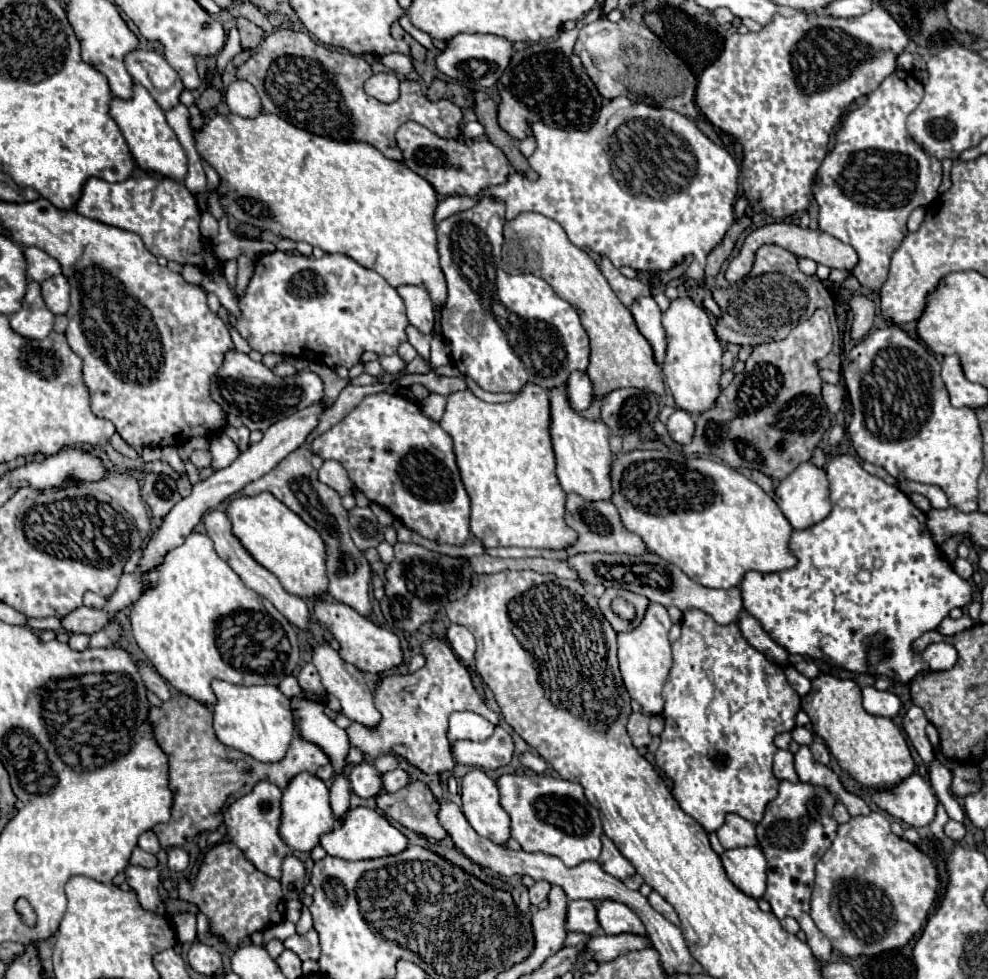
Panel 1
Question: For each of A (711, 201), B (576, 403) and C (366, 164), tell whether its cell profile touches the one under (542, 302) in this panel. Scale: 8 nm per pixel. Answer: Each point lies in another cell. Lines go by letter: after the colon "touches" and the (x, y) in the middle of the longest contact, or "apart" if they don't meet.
A: touches (475, 205)
B: touches (572, 372)
C: touches (440, 264)

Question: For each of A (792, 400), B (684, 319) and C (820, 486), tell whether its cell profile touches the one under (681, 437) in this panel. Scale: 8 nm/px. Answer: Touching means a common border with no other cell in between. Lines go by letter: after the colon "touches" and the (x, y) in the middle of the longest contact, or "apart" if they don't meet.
A: touches (694, 428)
B: touches (685, 411)
C: apart

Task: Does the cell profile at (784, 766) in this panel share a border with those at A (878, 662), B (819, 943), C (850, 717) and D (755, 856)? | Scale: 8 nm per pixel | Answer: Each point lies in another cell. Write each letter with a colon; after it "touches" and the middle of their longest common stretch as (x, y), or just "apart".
A: apart
B: touches (789, 781)
C: apart
D: apart

